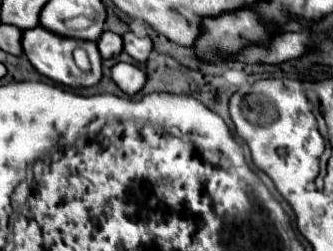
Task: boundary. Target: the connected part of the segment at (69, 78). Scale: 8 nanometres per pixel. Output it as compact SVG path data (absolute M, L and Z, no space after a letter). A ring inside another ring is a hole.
M36 26L36 28L30 28L30 30L24 30L22 32L22 48L24 48L24 54L28 58L28 62L40 72L44 74L46 78L58 82L58 84L64 84L64 86L70 86L70 88L78 88L78 86L94 86L100 76L102 76L102 58L100 58L100 68L98 68L98 48L94 42L88 42L88 40L68 40L64 36L56 36L52 32L48 32L46 28L42 26ZM74 48L84 48L88 52L88 58L90 58L90 70L84 72L76 66L74 58L72 58L72 52Z

